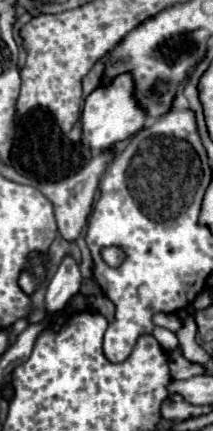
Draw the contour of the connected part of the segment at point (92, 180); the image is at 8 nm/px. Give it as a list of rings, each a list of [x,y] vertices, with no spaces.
[[[98,153],[96,157],[92,157],[78,173],[70,175],[68,179],[62,179],[62,181],[54,181],[54,183],[40,183],[38,189],[54,203],[54,211],[56,211],[56,221],[58,221],[58,231],[62,235],[64,241],[76,241],[78,235],[82,233],[82,227],[86,225],[86,219],[88,219],[88,213],[92,209],[92,203],[94,203],[94,193],[96,193],[96,187],[98,187],[98,181],[102,177],[102,173],[106,171],[106,167],[110,165],[110,161],[114,159],[112,153]]]

